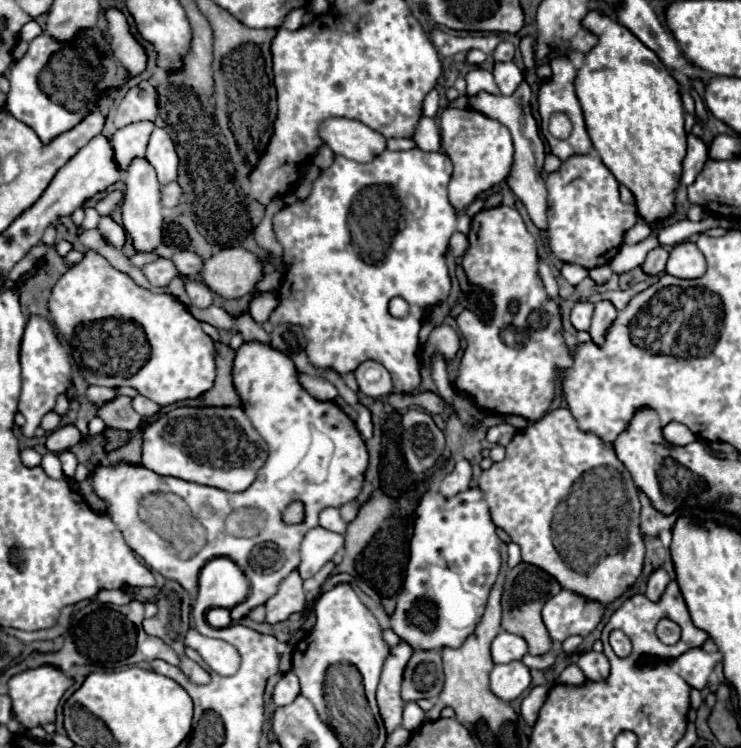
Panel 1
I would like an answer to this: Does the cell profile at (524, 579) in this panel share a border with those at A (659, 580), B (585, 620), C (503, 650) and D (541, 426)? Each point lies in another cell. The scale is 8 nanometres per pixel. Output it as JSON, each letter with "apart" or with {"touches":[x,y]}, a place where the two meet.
{"A":"apart","B":{"touches":[544,623]},"C":{"touches":[517,635]},"D":{"touches":[537,567]}}

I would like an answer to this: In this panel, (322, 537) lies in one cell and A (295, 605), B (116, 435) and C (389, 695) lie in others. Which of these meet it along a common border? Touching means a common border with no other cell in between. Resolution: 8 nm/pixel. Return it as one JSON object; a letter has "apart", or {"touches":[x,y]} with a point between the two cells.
{"A":{"touches":[299,575]},"B":"apart","C":"apart"}

